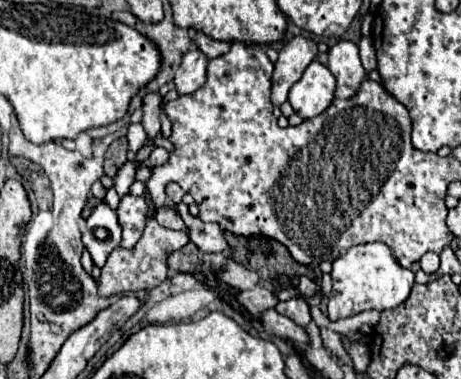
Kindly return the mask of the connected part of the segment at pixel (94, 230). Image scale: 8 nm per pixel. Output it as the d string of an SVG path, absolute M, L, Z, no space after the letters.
M105 201L95 207L87 219L87 229L83 231L83 245L89 249L93 263L103 267L109 253L121 243L121 225L117 221L117 211Z

